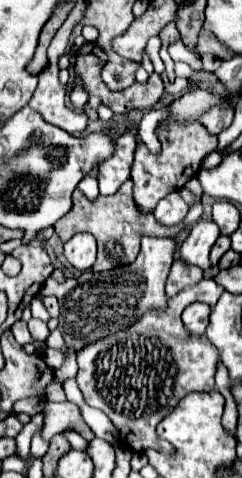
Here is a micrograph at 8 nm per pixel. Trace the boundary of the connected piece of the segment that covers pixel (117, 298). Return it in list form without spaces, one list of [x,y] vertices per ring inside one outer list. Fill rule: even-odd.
[[[143,237],[139,257],[125,267],[93,273],[85,271],[79,277],[69,277],[63,283],[55,283],[47,279],[41,287],[45,295],[55,295],[61,305],[59,315],[59,331],[63,333],[65,347],[71,351],[79,351],[109,333],[117,333],[119,329],[127,329],[135,321],[139,321],[147,311],[163,311],[167,307],[165,281],[173,263],[175,239],[153,239]],[[75,323],[83,323],[77,327]]]

